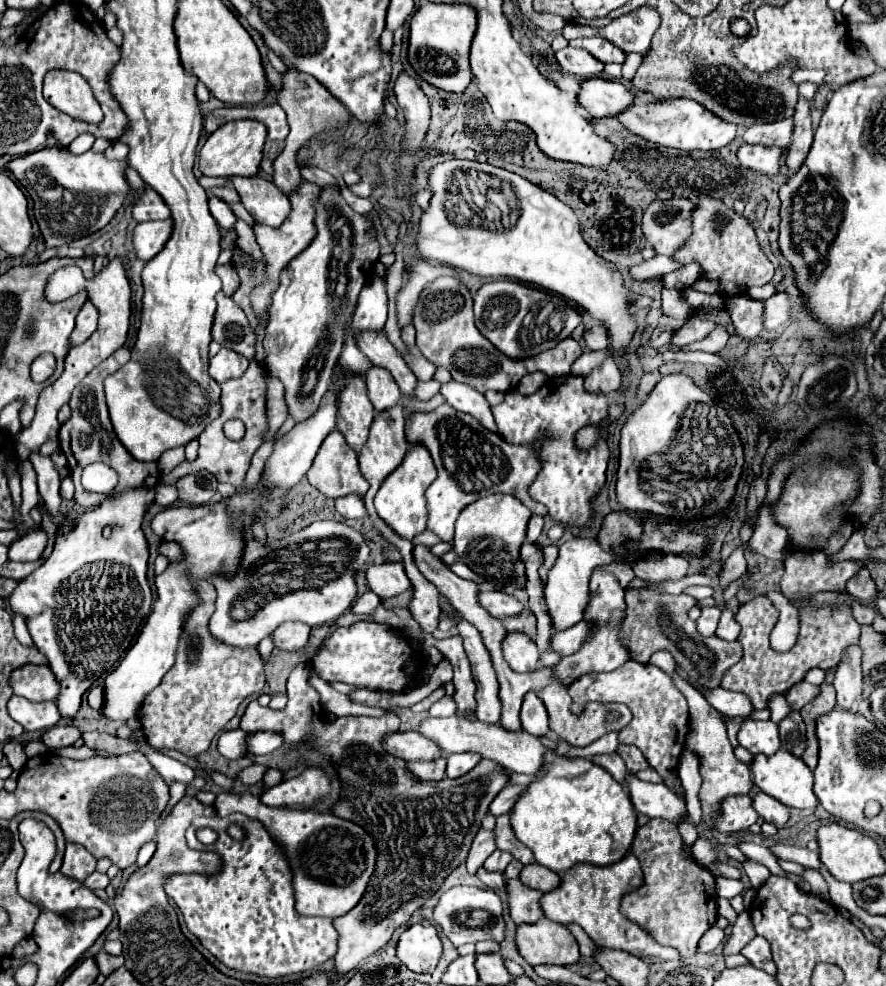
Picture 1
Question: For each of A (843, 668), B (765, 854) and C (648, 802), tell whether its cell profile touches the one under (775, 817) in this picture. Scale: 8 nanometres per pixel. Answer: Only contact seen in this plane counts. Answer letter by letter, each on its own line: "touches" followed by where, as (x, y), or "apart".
A: apart
B: apart
C: apart

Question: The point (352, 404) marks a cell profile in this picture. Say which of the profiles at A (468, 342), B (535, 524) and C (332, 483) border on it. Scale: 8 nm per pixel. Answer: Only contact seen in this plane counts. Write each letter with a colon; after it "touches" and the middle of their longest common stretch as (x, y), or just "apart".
A: apart
B: apart
C: touches (346, 441)

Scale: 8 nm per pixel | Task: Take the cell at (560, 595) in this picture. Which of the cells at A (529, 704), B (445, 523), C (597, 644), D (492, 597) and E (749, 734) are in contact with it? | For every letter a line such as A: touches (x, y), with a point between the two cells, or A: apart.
A: apart
B: apart
C: touches (589, 595)
D: apart
E: apart

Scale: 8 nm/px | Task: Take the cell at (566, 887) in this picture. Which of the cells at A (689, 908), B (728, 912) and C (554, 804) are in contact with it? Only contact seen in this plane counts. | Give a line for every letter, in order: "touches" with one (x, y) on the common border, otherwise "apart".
A: touches (635, 922)
B: apart
C: touches (593, 864)

